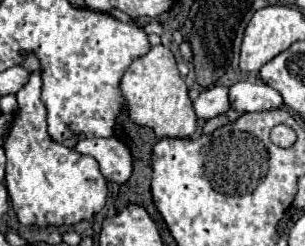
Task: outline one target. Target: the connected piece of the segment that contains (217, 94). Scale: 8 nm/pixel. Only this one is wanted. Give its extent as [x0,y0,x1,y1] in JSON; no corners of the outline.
[194,86,230,118]

